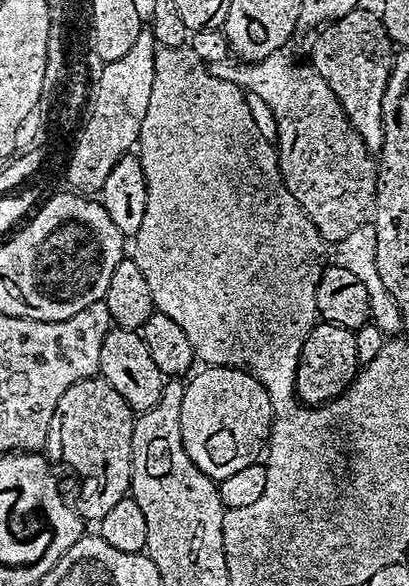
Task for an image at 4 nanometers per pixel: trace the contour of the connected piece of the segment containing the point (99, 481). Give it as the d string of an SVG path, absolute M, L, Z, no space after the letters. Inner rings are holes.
M101 380L82 382L71 386L59 397L55 406L55 413L45 428L43 448L41 451L49 462L55 462L59 474L63 477L63 498L61 494L61 509L74 523L97 524L101 516L121 496L125 496L131 489L131 427L133 425L133 411Z

